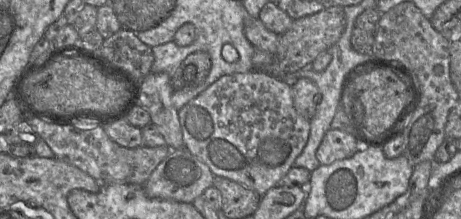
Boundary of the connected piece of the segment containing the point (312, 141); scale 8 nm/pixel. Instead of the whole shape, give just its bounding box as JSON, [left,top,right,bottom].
[276,28,380,171]

